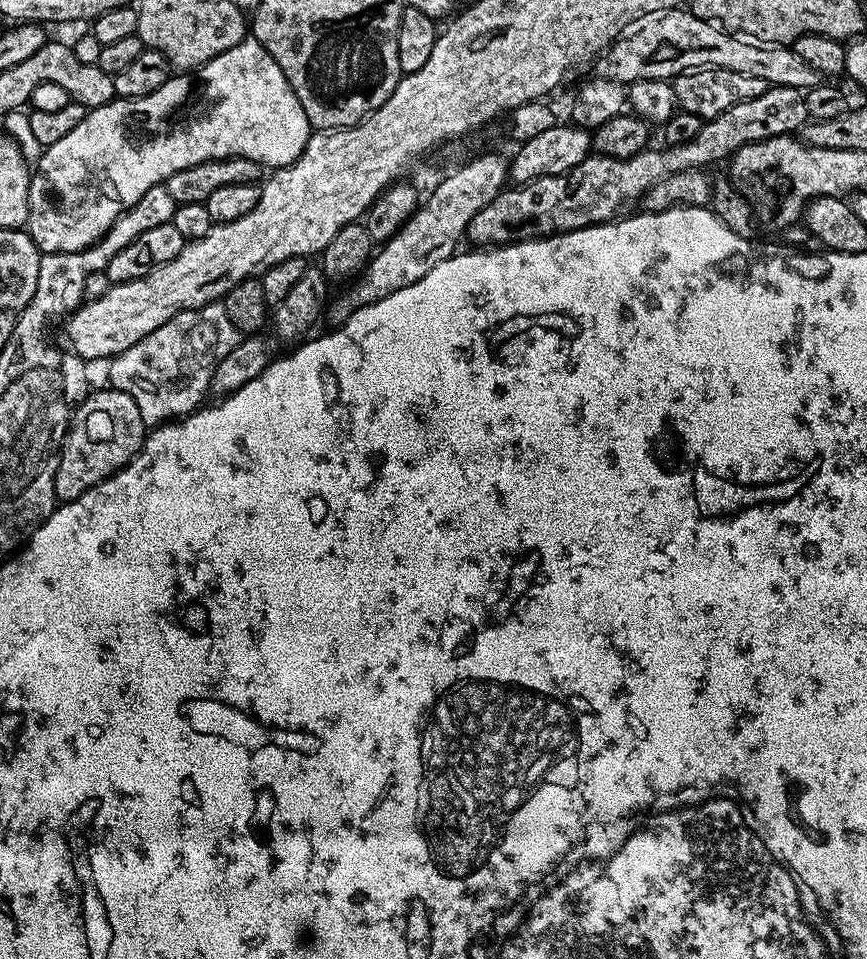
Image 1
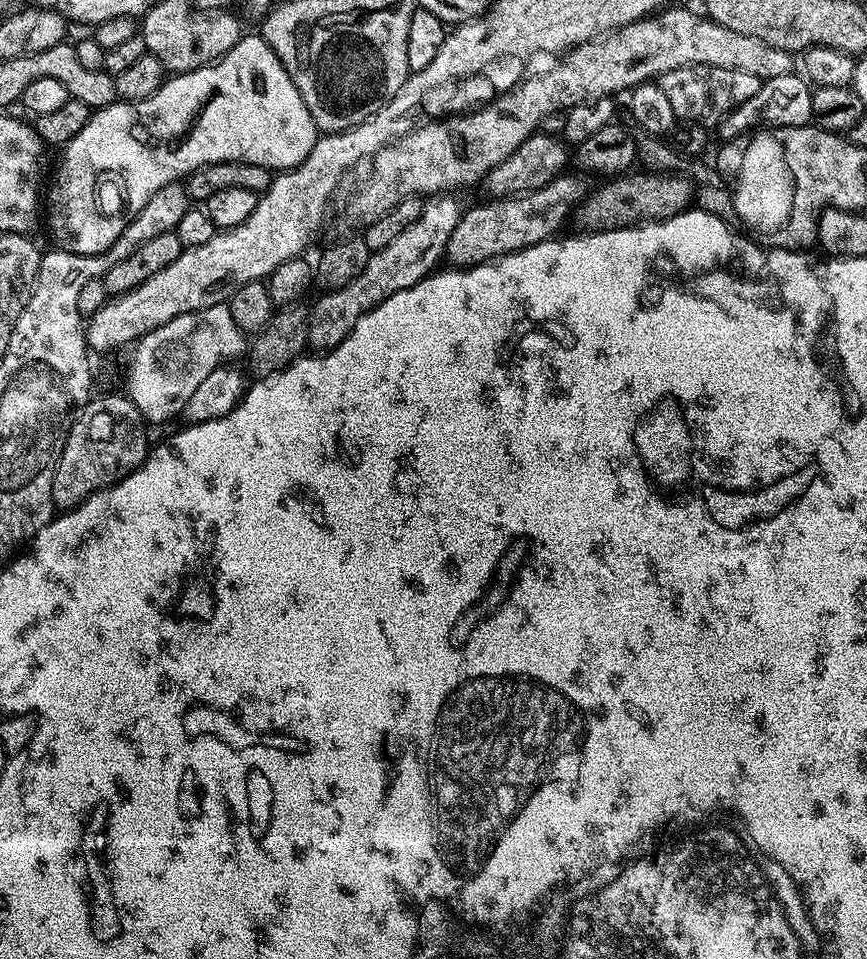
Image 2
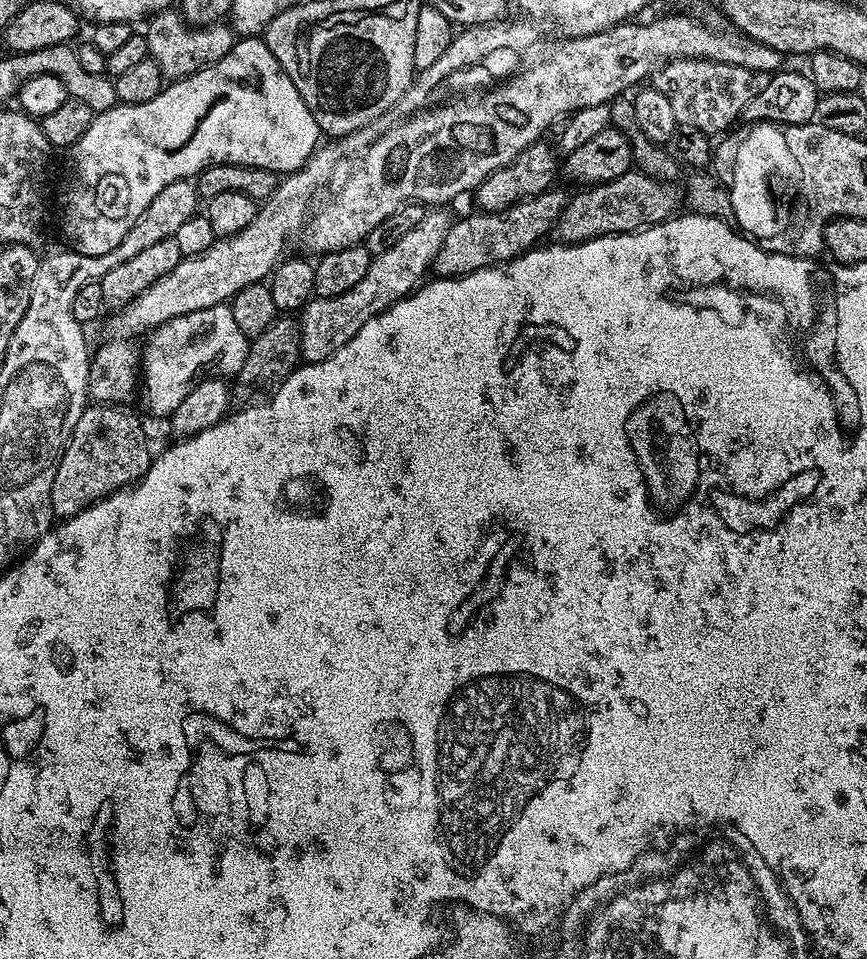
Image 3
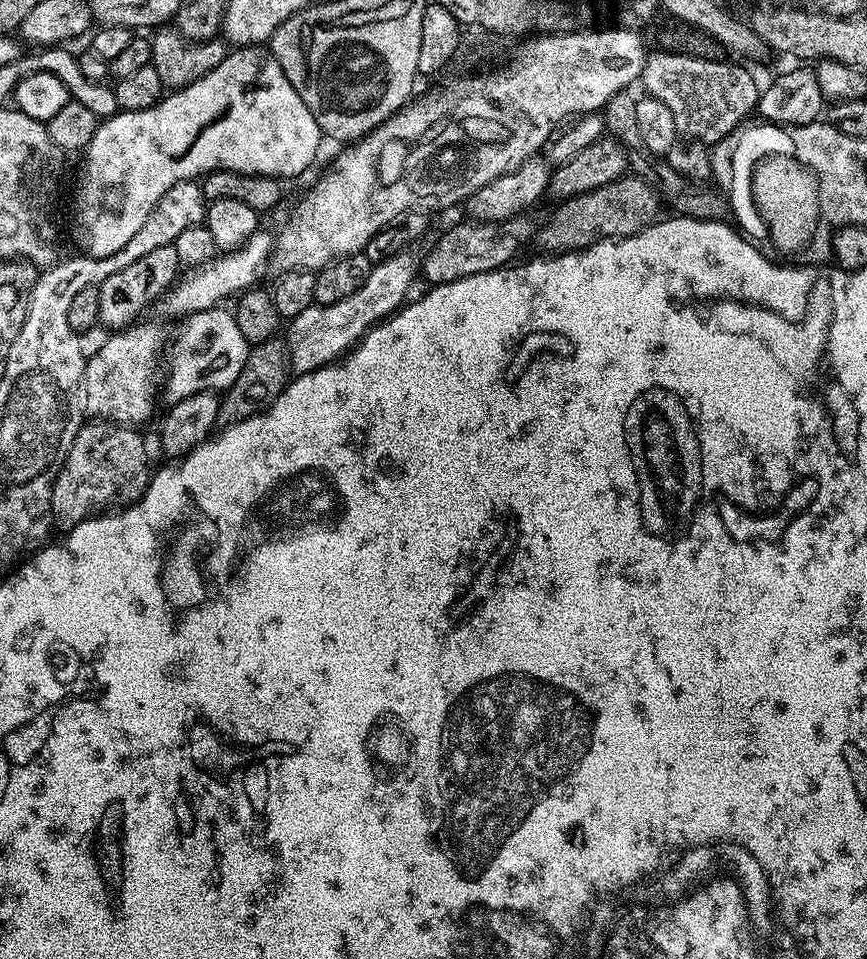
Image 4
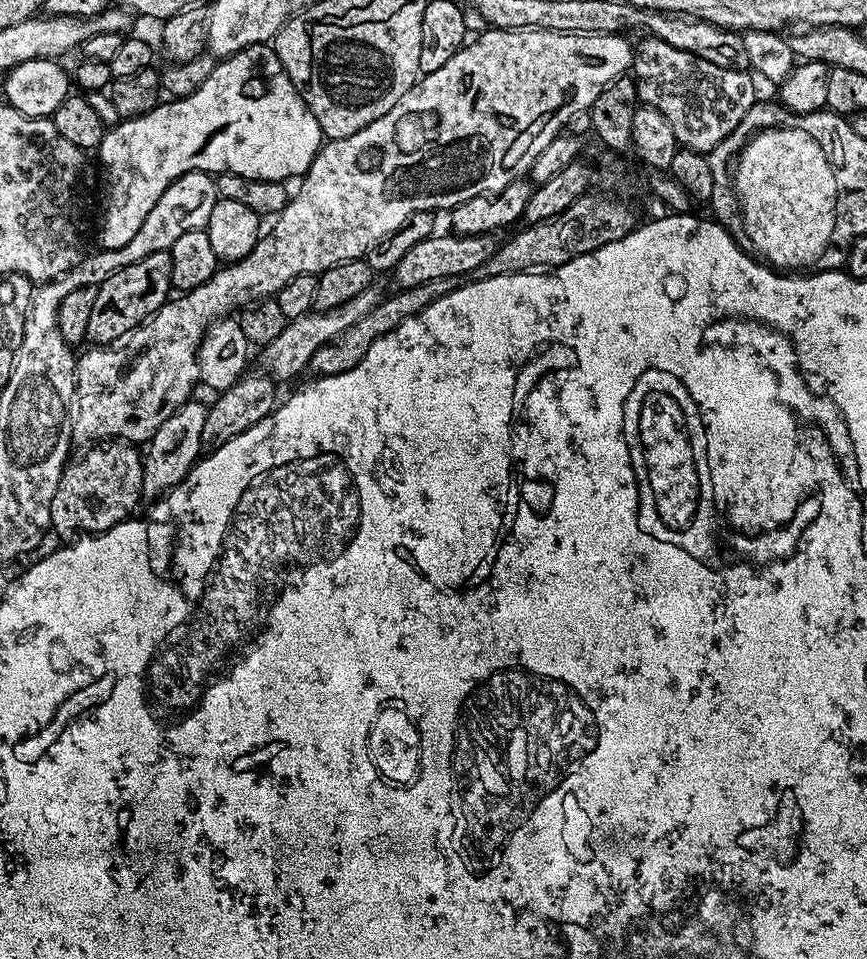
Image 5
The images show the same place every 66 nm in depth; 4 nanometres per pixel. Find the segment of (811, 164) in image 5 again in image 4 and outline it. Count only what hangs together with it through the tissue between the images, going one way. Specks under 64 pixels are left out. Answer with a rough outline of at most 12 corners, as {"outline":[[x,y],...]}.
{"outline":[[792,160],[753,176],[771,243],[796,248],[816,220],[812,176]]}

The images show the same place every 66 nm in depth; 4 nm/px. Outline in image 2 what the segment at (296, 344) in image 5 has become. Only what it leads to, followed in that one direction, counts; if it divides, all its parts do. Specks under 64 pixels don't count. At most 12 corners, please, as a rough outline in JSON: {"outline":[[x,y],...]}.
{"outline":[[436,194],[366,270],[311,305],[308,342],[336,348],[374,306],[445,259],[462,207]]}

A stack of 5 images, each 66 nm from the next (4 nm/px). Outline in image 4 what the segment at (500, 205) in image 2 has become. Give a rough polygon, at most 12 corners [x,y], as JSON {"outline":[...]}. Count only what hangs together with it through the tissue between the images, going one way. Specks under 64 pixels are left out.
{"outline":[[523,219],[463,222],[424,256],[429,285],[511,265]]}

